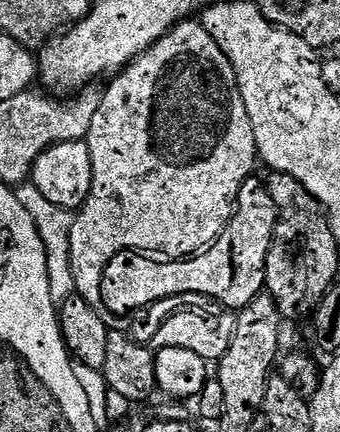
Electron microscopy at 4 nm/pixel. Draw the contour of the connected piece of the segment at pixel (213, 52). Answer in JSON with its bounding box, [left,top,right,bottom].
[71,21,259,308]

